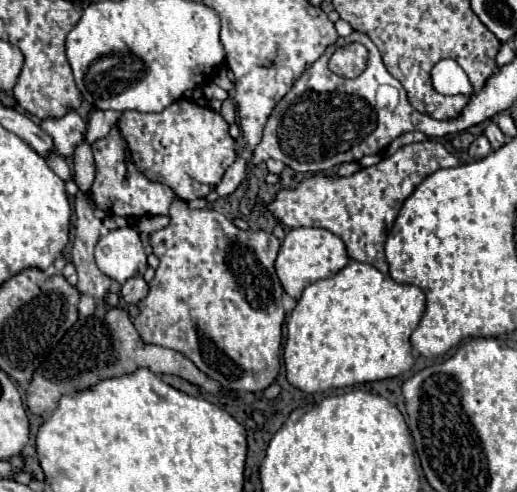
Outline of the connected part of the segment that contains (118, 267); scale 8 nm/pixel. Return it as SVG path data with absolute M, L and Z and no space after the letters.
M134 227L112 229L94 249L98 269L110 279L124 283L130 277L142 277L146 271L146 253Z

